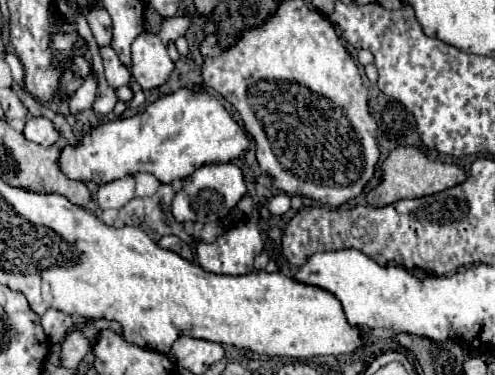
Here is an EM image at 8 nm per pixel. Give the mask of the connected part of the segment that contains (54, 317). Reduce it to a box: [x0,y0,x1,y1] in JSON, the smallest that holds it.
[41,309,75,343]

